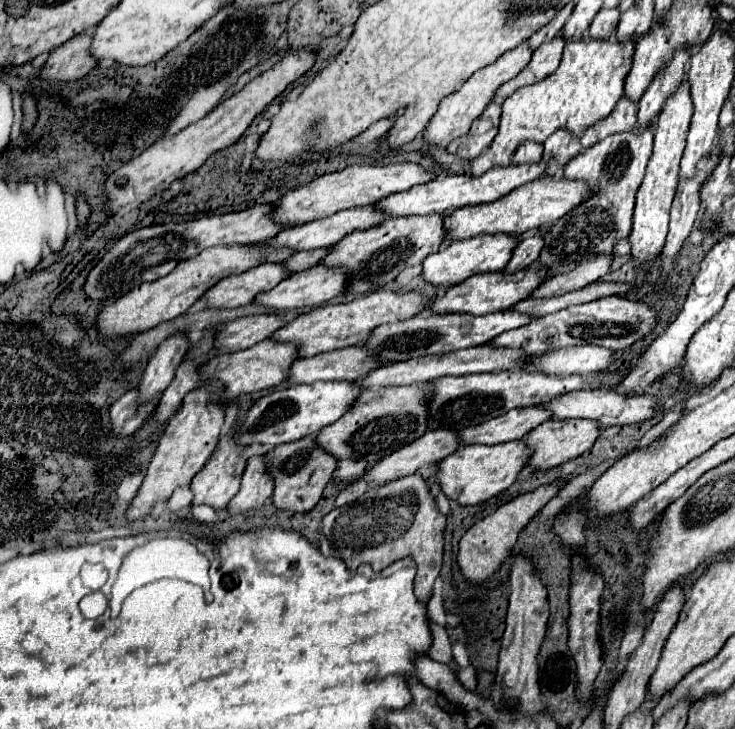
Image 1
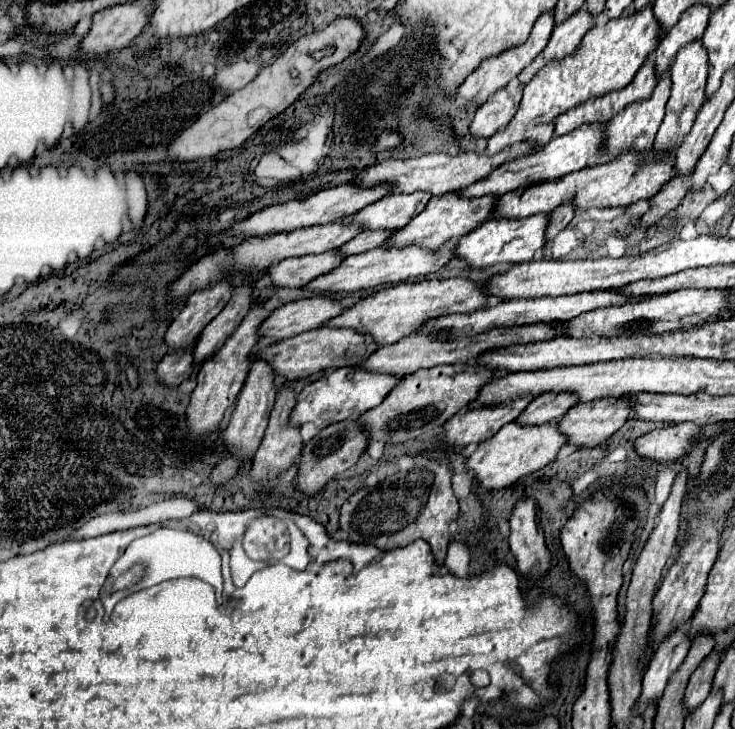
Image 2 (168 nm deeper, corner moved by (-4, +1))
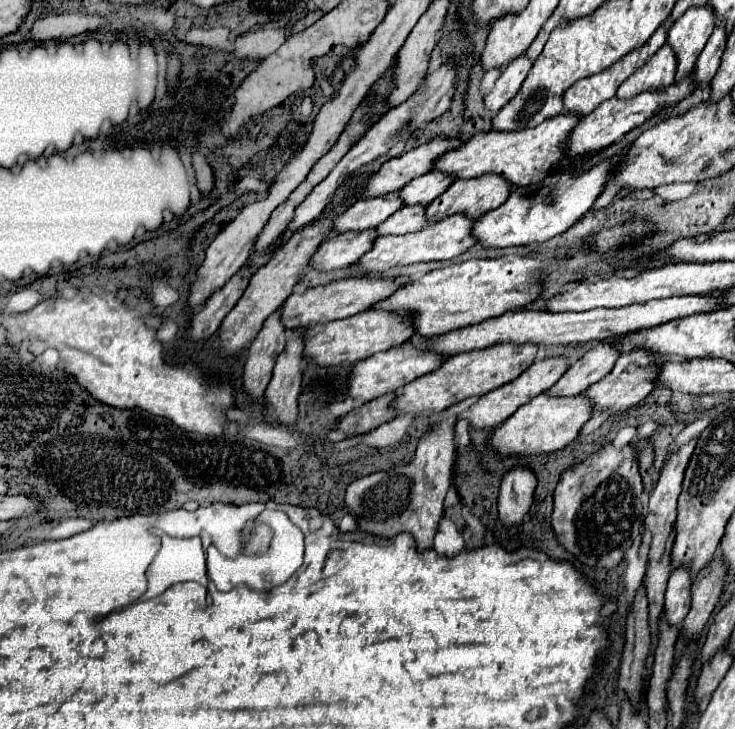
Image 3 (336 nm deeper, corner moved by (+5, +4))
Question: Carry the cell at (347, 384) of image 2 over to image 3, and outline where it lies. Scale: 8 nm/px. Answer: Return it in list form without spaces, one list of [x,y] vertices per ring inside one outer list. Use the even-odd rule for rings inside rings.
[[[406,342],[402,346],[378,352],[374,356],[354,364],[354,372],[348,378],[348,396],[352,400],[358,400],[358,402],[368,402],[368,400],[374,400],[374,398],[378,398],[382,394],[396,392],[402,386],[406,386],[408,382],[412,382],[412,380],[416,380],[416,378],[420,378],[424,374],[434,372],[446,360],[448,360],[448,356],[438,354],[434,348],[420,348],[414,342]]]

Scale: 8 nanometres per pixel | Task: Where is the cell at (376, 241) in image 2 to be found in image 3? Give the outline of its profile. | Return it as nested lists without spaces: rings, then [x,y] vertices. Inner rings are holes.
[[[404,206],[396,214],[392,214],[386,222],[378,226],[378,234],[406,234],[406,232],[416,232],[426,226],[426,206]]]

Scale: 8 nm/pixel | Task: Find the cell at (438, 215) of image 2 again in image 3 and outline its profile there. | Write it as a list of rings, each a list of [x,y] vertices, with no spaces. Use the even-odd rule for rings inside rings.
[[[484,174],[480,178],[456,180],[450,190],[446,190],[440,198],[436,198],[426,208],[428,224],[448,218],[458,212],[466,212],[470,218],[478,220],[492,208],[498,208],[504,200],[508,200],[512,192],[512,184],[498,174]]]

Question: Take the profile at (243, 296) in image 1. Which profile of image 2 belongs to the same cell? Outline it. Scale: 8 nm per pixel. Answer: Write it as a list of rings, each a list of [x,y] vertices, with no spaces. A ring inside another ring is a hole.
[[[335,251],[321,253],[321,255],[305,255],[305,257],[291,257],[283,259],[281,263],[267,269],[267,277],[271,279],[271,287],[275,289],[293,289],[303,287],[311,279],[321,273],[335,269],[341,263],[341,255]]]

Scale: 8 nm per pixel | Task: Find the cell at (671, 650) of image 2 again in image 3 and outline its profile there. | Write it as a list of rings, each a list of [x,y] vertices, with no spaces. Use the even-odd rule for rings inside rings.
[[[678,566],[674,568],[670,580],[668,580],[668,590],[666,590],[666,618],[670,626],[680,626],[682,620],[686,618],[688,610],[690,610],[690,586],[692,586],[692,572],[690,568]]]

